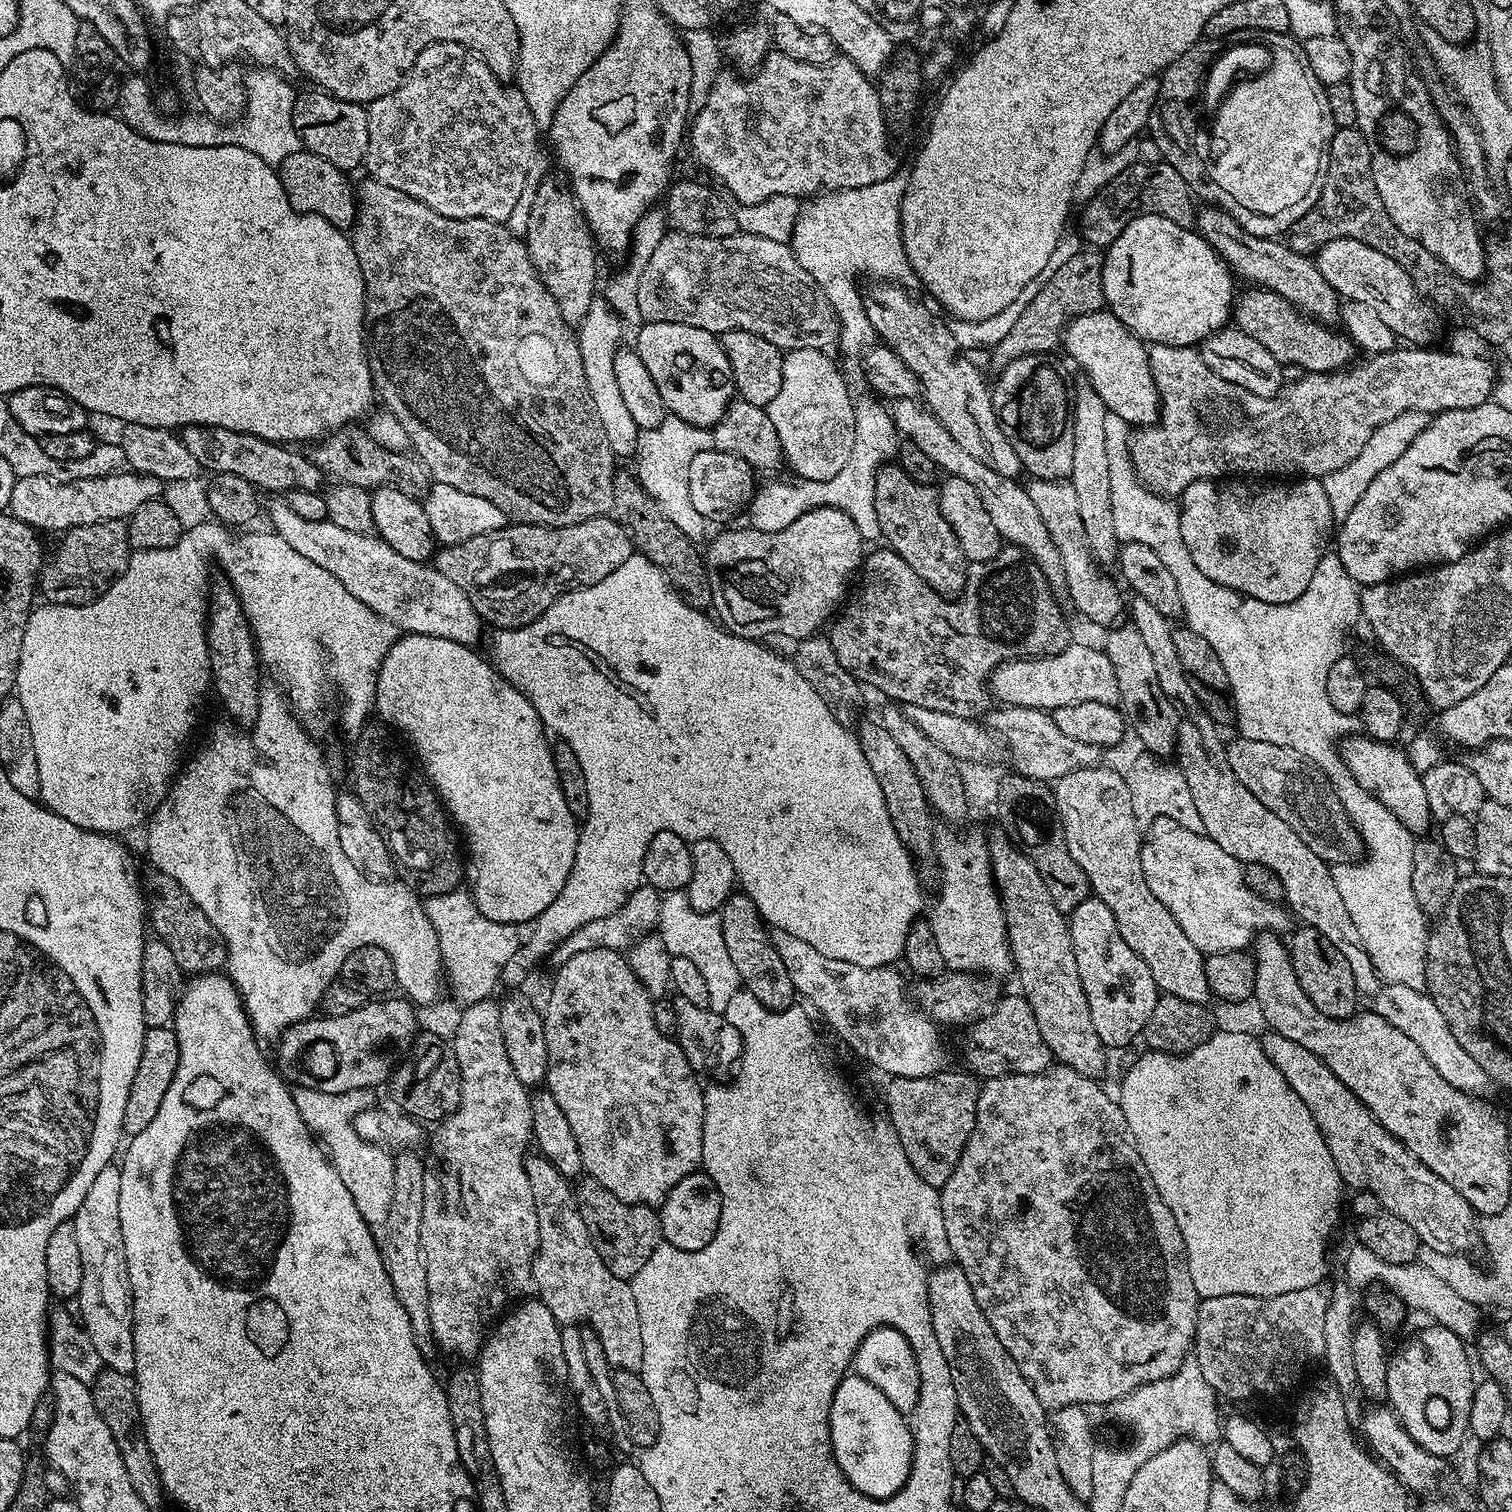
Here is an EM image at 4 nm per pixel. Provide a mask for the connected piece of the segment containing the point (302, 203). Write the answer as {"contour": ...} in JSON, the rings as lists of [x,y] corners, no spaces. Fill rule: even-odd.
{"contour":[[[301,150],[290,154],[290,158],[283,160],[278,165],[278,171],[280,181],[282,182],[282,190],[295,212],[309,212],[315,216],[321,216],[322,218],[326,218],[326,222],[330,222],[341,230],[351,229],[352,225],[356,223],[356,194],[354,184],[353,181],[348,181],[349,177],[341,172],[338,166],[326,162],[326,158],[318,158],[318,154]]]}

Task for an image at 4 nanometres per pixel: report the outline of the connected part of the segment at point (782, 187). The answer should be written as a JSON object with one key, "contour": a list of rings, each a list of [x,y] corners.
{"contour":[[[772,50],[767,53],[758,67],[745,80],[739,80],[734,73],[728,70],[721,71],[714,86],[710,86],[710,94],[703,104],[695,109],[690,120],[690,144],[692,140],[692,156],[713,176],[720,180],[725,188],[723,191],[737,205],[754,204],[766,201],[774,195],[792,195],[797,198],[811,198],[821,190],[835,190],[837,188],[857,188],[858,186],[874,186],[874,182],[882,182],[898,171],[896,156],[888,149],[888,136],[890,129],[884,118],[884,111],[880,105],[880,93],[877,85],[872,84],[869,77],[852,60],[837,58],[829,64],[811,64],[798,62],[794,58],[786,58],[786,54]]]}

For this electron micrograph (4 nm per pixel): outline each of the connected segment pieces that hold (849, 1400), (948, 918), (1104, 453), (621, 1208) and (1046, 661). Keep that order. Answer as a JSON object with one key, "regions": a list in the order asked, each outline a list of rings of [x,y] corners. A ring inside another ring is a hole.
{"regions":[[[[855,1374],[845,1376],[832,1399],[830,1422],[835,1461],[856,1490],[875,1500],[887,1500],[902,1488],[912,1469],[911,1425],[874,1384]]],[[[972,832],[965,840],[948,840],[944,844],[944,857],[940,864],[944,867],[944,881],[940,884],[940,897],[932,908],[930,923],[934,938],[938,938],[938,950],[942,950],[945,969],[953,972],[971,972],[985,977],[1004,976],[1013,971],[1012,952],[1008,949],[1008,935],[1000,893],[996,879],[992,876],[992,859],[988,853],[988,841],[982,835]]],[[[1087,379],[1075,381],[1072,397],[1072,413],[1074,414],[1074,466],[1070,483],[1074,486],[1074,494],[1078,497],[1078,507],[1082,517],[1082,526],[1086,526],[1086,538],[1090,542],[1092,557],[1097,565],[1115,565],[1118,560],[1118,541],[1114,534],[1114,502],[1110,498],[1110,454],[1108,453],[1108,407],[1098,398],[1094,386]]],[[[591,1178],[581,1179],[580,1182],[574,1188],[576,1208],[582,1214],[582,1222],[586,1222],[586,1230],[590,1230],[590,1238],[602,1262],[606,1262],[610,1274],[631,1281],[642,1270],[642,1266],[650,1262],[650,1254],[661,1247],[659,1211],[651,1204],[622,1202],[622,1198],[614,1198],[606,1186]]],[[[1069,642],[1063,650],[1049,656],[1029,656],[999,664],[990,677],[990,692],[1004,706],[1045,710],[1074,706],[1074,702],[1116,704],[1120,698],[1118,678],[1114,678],[1110,658],[1099,647],[1076,642]]]]}

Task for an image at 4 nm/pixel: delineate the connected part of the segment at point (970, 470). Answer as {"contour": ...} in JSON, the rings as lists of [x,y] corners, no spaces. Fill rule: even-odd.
{"contour":[[[915,399],[898,400],[891,405],[892,421],[896,424],[897,433],[901,437],[910,439],[914,446],[919,446],[930,458],[930,462],[936,464],[937,469],[943,470],[948,476],[966,478],[974,490],[978,490],[978,498],[982,498],[982,506],[986,506],[986,514],[994,521],[994,526],[998,526],[998,534],[1009,545],[1021,548],[1023,552],[1032,558],[1042,570],[1042,574],[1048,579],[1048,583],[1053,589],[1060,590],[1065,587],[1064,570],[1062,568],[1062,558],[1058,554],[1058,546],[1054,546],[1054,538],[1050,538],[1050,530],[1046,530],[1046,522],[1042,522],[1042,514],[1030,502],[1030,494],[1023,483],[1017,482],[1011,476],[1003,476],[990,466],[978,462],[938,422],[938,418],[933,416],[921,403]],[[917,403],[917,404],[916,404]]]}

